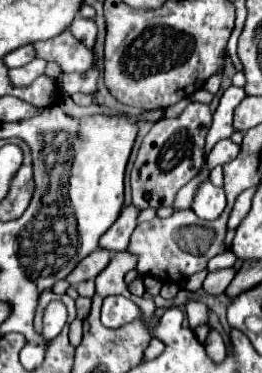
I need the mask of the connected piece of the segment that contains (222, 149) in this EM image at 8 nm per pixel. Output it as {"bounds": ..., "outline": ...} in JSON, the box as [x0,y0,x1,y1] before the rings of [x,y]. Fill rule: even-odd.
{"bounds":[207,139,239,169],"outline":[[[223,139],[211,149],[211,153],[207,157],[207,167],[213,169],[217,165],[225,165],[231,159],[235,159],[237,155],[239,155],[239,145],[235,145],[231,139]]]}

